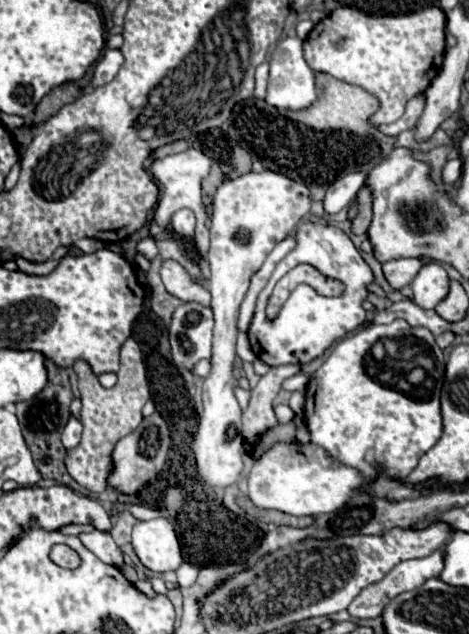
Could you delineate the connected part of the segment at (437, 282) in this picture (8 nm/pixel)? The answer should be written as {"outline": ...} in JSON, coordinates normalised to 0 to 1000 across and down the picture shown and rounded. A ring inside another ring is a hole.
{"outline":[[[904,415],[874,453],[883,459],[887,481],[900,487],[925,487],[955,465],[959,437],[938,415]]]}

